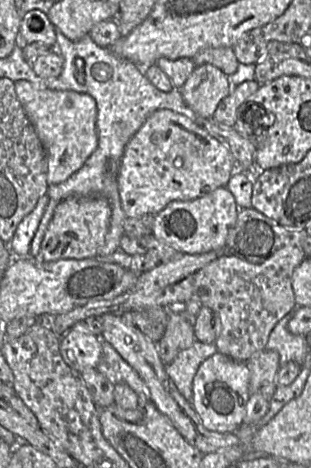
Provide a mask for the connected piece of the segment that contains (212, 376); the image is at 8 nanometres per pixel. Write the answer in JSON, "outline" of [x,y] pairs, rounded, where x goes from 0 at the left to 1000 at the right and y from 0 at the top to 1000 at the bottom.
{"outline":[[[695,752],[643,780],[627,799],[614,859],[659,915],[736,925],[756,923],[785,902],[804,842],[804,791],[794,774]]]}

